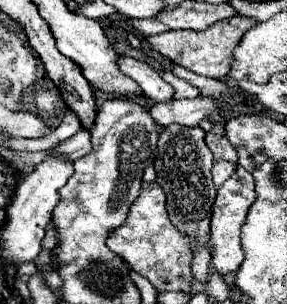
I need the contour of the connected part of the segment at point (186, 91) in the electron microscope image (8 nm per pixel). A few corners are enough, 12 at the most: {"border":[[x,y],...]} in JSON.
{"border":[[163,70],[159,74],[173,87],[173,98],[195,98],[199,90]]}

